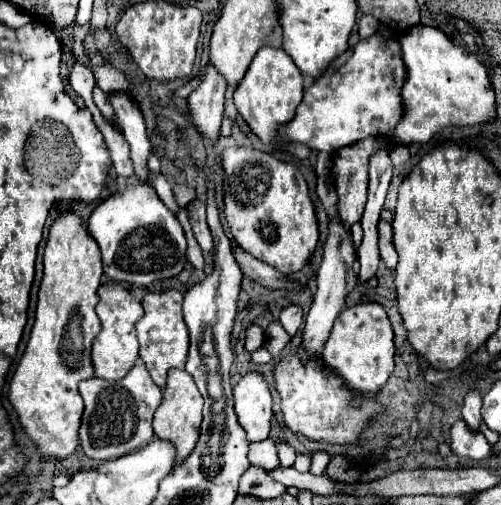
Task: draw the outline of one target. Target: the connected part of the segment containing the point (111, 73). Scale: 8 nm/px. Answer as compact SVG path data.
M106 60L102 62L100 66L96 66L94 70L94 78L96 78L96 84L112 94L112 92L128 92L130 90L130 84L126 80L126 76L112 64L112 60Z

